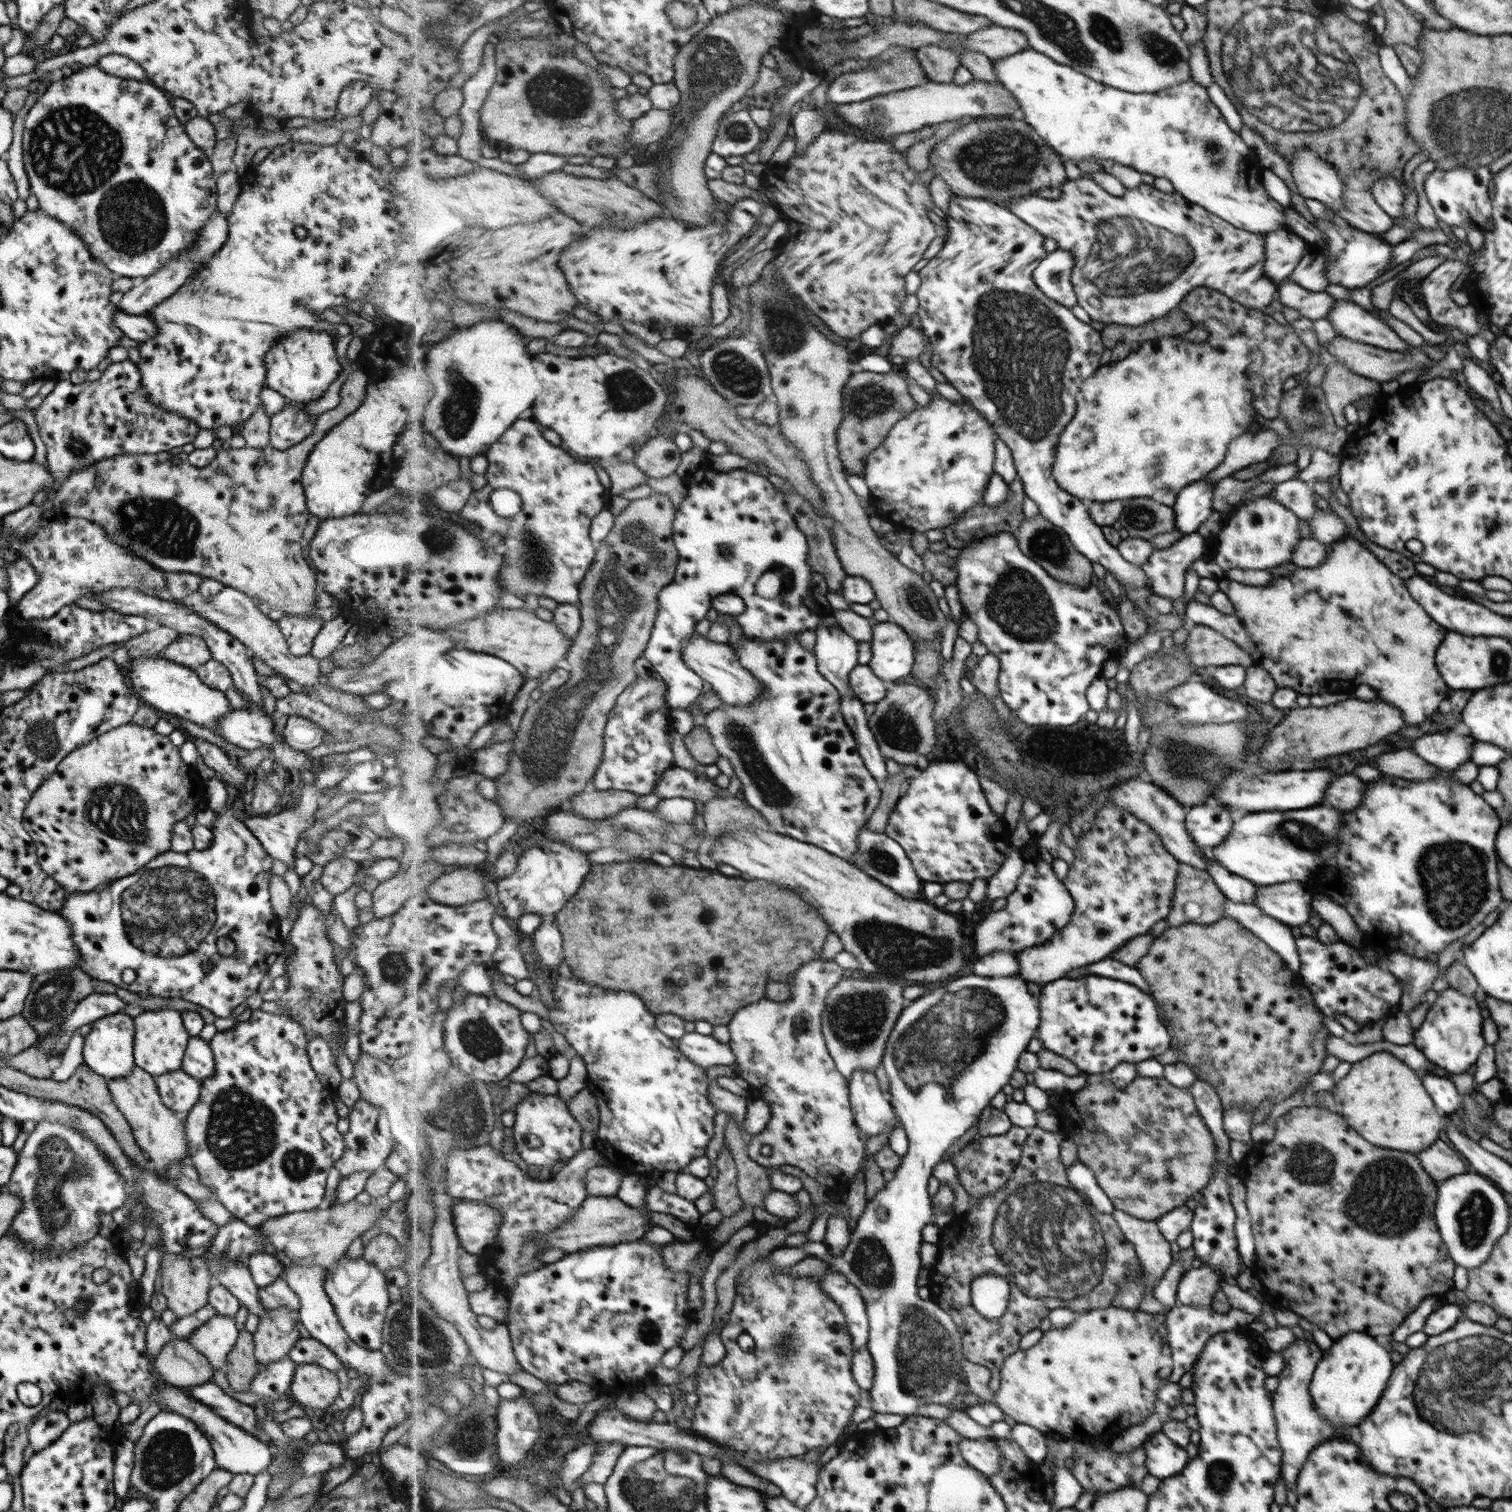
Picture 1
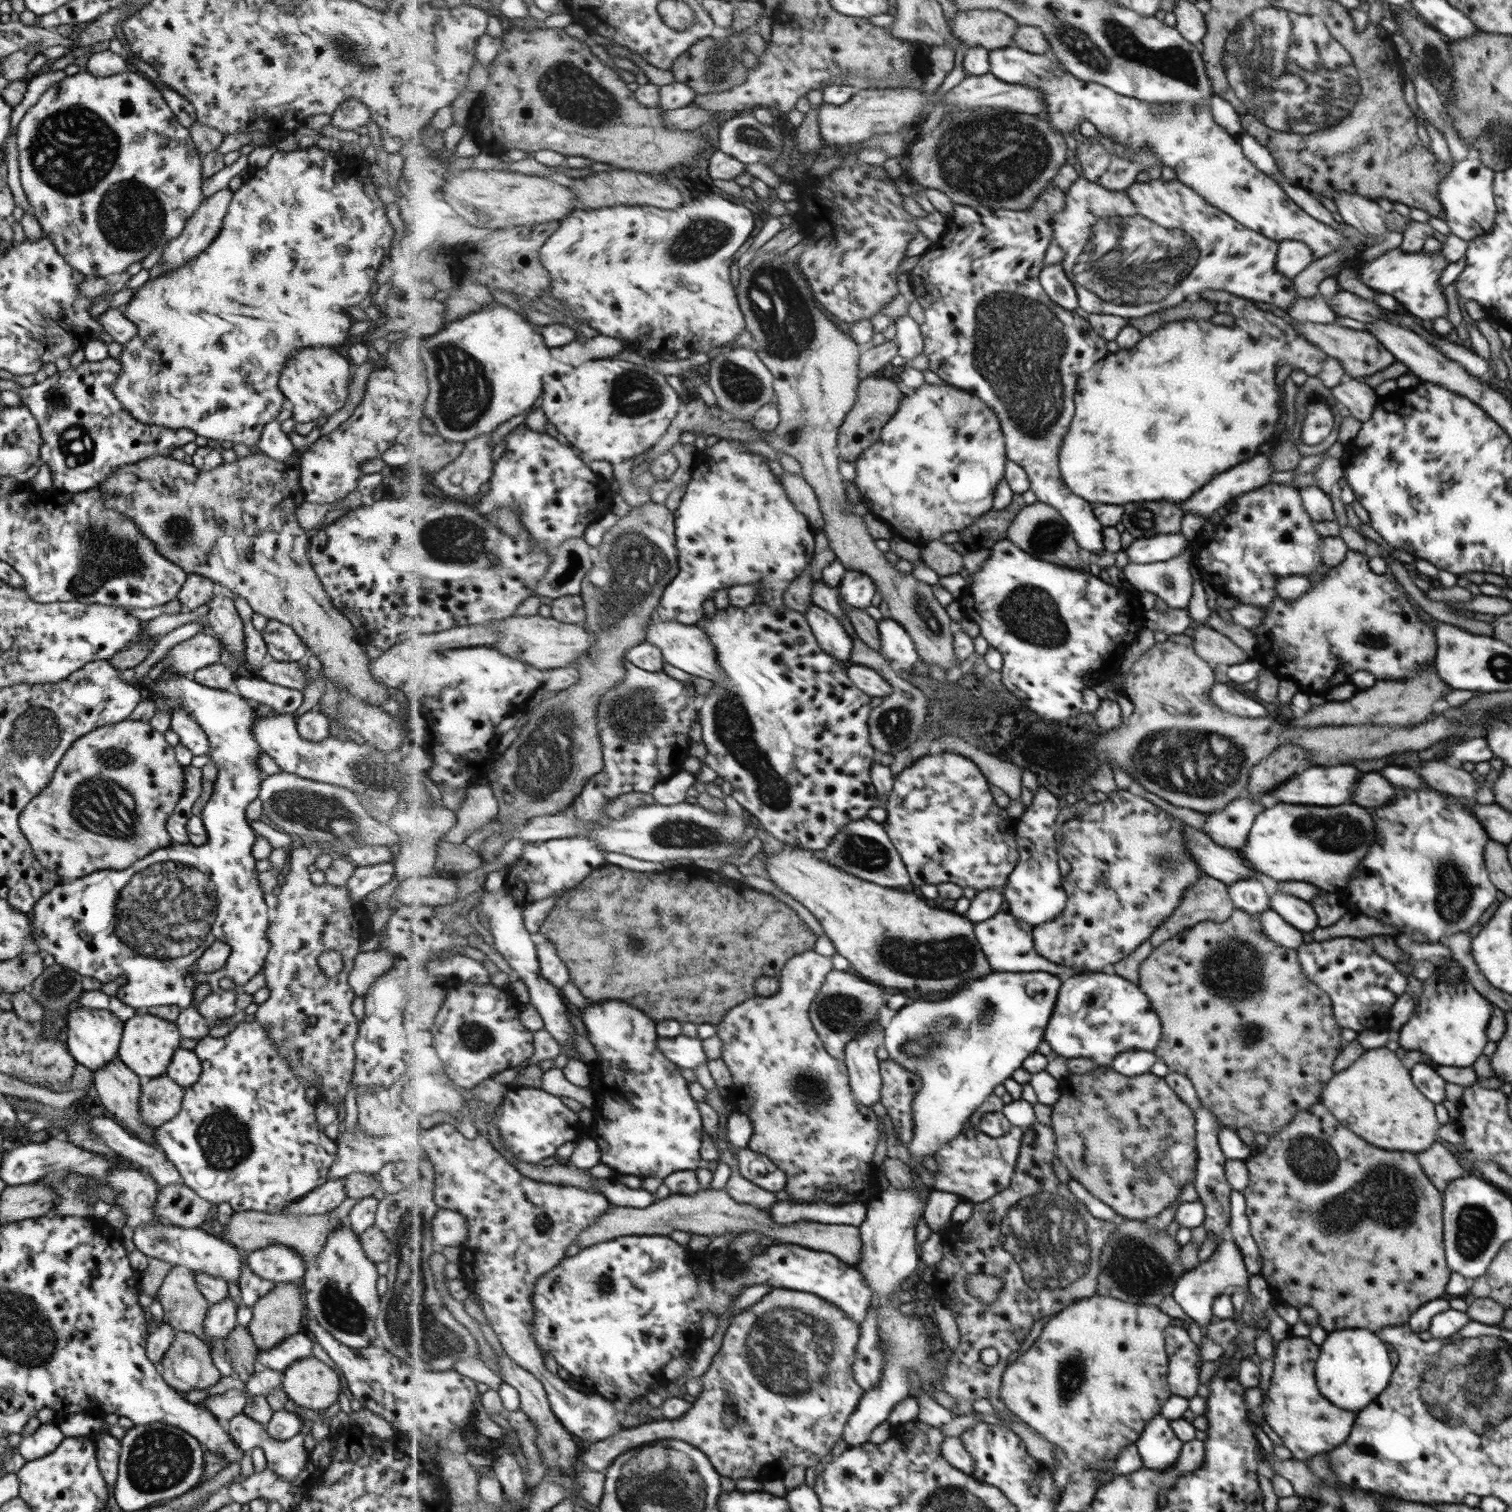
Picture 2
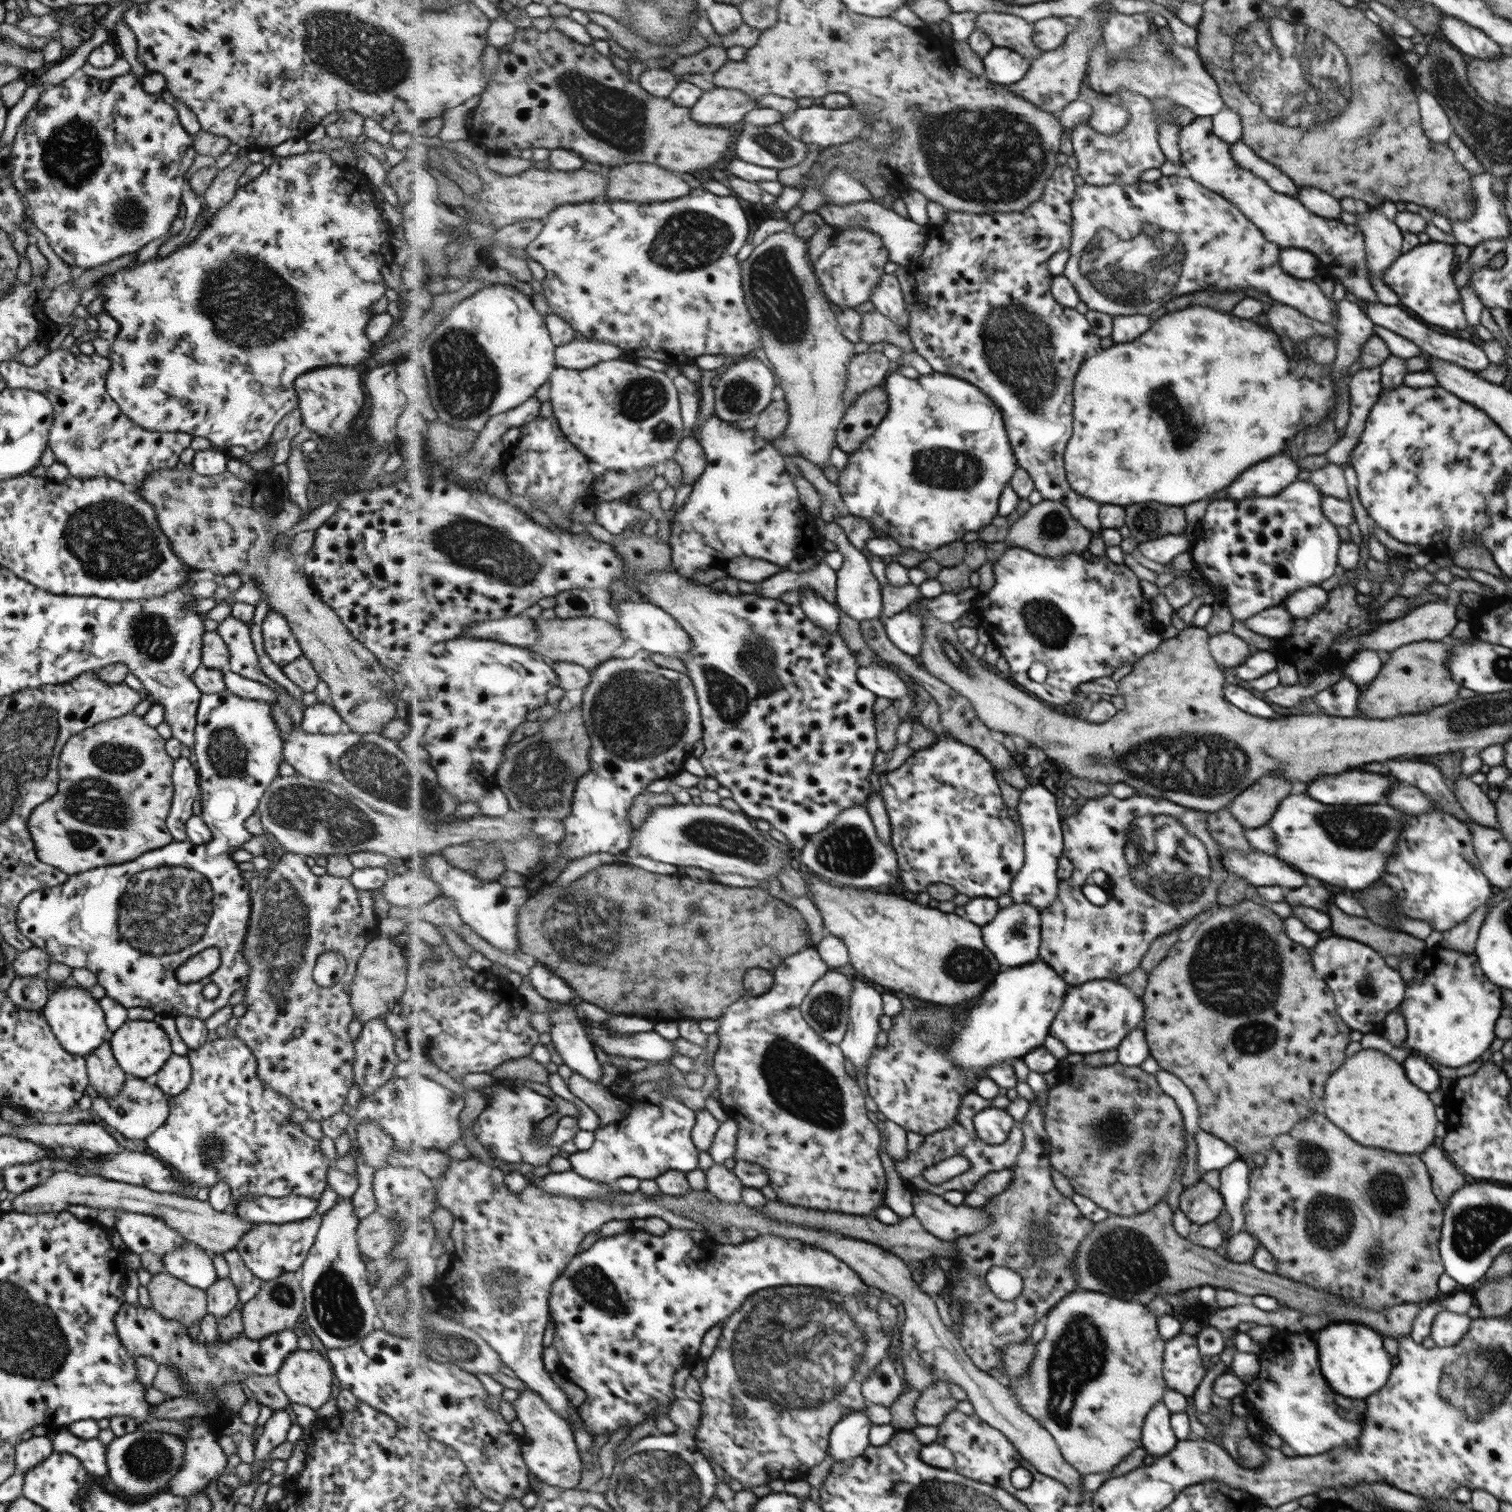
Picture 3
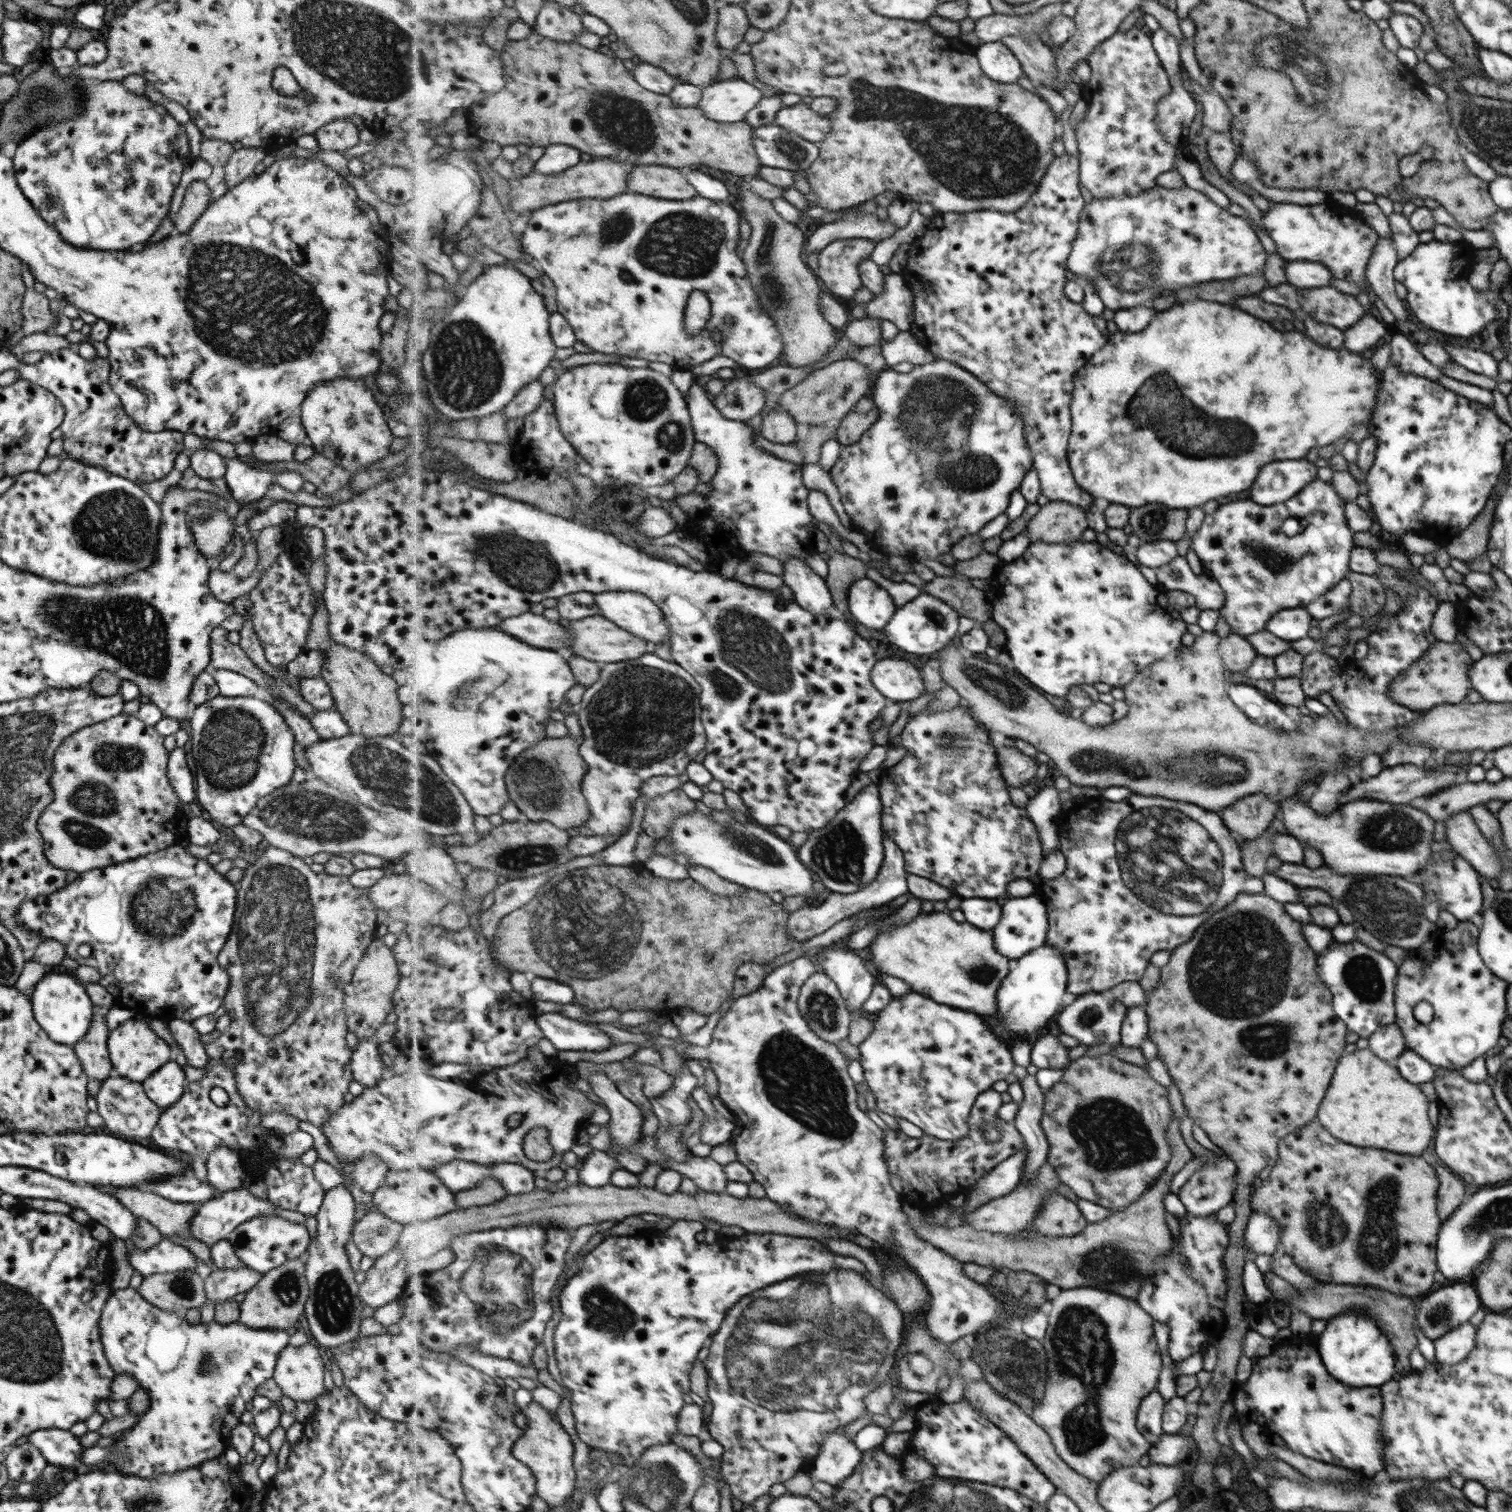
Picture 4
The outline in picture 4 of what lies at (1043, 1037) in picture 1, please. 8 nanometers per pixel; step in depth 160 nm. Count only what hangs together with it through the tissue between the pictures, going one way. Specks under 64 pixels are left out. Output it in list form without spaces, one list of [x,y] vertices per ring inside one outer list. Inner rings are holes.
[[[1110,991],[1088,992],[1081,996],[1069,998],[1066,1006],[1057,1018],[1061,1032],[1077,1040],[1078,1045],[1111,1044],[1120,1042],[1122,1020],[1125,1019],[1127,1006],[1122,1001],[1115,1000]]]

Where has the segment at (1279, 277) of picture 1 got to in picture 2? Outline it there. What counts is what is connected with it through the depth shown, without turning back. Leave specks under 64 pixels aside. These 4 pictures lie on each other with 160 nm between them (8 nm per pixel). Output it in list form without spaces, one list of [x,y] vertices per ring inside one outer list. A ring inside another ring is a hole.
[[[1280,240],[1277,250],[1277,272],[1287,280],[1293,279],[1311,264],[1315,256],[1309,247],[1297,240]]]

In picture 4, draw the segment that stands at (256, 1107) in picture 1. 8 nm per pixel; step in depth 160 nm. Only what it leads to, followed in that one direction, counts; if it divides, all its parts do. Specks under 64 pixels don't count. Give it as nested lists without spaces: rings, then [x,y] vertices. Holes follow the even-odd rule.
[[[206,1062],[203,1069],[207,1071],[205,1077],[199,1081],[186,1082],[179,1100],[161,1111],[148,1140],[157,1147],[157,1150],[166,1154],[170,1154],[169,1152],[189,1154],[191,1158],[199,1157],[204,1164],[212,1150],[231,1149],[246,1162],[246,1174],[249,1175],[247,1178],[251,1182],[263,1182],[269,1202],[280,1206],[281,1209],[295,1210],[304,1216],[314,1216],[321,1206],[325,1190],[313,1177],[311,1167],[303,1166],[299,1157],[286,1160],[271,1153],[265,1139],[267,1133],[276,1138],[277,1134],[261,1128],[261,1114],[247,1109],[247,1105],[237,1095],[232,1064]],[[211,1088],[222,1088],[227,1093],[229,1100],[222,1108],[215,1106],[209,1099]]]

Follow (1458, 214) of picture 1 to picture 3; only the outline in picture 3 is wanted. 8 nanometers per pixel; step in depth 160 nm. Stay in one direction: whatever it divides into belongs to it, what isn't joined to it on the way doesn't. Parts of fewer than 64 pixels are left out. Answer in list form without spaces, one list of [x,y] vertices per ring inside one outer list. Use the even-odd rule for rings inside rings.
[[[1487,172],[1479,175],[1469,174],[1472,182],[1473,213],[1467,220],[1453,220],[1451,235],[1455,237],[1456,244],[1463,244],[1470,249],[1481,242],[1494,239],[1505,239],[1509,234],[1509,223],[1502,202],[1492,193],[1493,176]]]

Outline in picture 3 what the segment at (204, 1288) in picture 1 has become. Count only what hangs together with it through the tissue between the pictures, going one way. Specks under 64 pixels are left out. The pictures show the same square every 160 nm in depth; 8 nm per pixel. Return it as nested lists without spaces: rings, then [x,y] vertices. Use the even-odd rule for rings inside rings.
[[[166,1272],[150,1276],[146,1285],[151,1308],[163,1318],[178,1320],[185,1328],[207,1314],[206,1293]],[[250,1375],[241,1381],[261,1405],[267,1405],[272,1411],[285,1409],[288,1406],[287,1397],[279,1388],[275,1375]]]

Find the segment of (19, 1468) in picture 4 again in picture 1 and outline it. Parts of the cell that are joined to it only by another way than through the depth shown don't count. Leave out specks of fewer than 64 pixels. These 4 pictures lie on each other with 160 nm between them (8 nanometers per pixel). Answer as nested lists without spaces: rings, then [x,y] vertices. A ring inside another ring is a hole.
[[[50,1411],[47,1417],[41,1420],[33,1420],[33,1424],[28,1429],[28,1446],[37,1452],[56,1438],[67,1428],[69,1424],[69,1413],[61,1411]]]

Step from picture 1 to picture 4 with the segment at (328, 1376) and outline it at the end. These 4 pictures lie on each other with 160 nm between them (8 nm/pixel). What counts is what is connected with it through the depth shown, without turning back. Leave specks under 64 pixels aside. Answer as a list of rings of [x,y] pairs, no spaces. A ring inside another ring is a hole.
[[[309,1343],[297,1347],[287,1344],[277,1355],[272,1380],[291,1400],[305,1402],[324,1391],[324,1370],[317,1347]]]

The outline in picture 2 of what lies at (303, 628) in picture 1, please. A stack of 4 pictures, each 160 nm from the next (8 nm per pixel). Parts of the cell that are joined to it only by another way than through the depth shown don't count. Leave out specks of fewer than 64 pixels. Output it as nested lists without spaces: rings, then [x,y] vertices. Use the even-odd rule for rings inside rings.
[[[267,620],[260,634],[267,647],[267,659],[274,662],[297,662],[307,650],[293,629],[277,620]]]

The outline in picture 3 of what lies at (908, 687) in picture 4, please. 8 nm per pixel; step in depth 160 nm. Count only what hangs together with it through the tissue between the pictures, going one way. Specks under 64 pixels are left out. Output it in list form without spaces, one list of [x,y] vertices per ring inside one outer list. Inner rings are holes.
[[[885,666],[861,667],[858,672],[858,680],[865,688],[875,692],[877,697],[883,697],[890,701],[898,700],[909,694],[905,680],[895,670],[885,668]]]

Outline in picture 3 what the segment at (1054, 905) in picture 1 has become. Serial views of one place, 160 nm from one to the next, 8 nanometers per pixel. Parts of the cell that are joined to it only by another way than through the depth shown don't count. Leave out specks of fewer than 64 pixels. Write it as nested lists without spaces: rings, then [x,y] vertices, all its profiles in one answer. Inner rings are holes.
[[[1032,782],[1022,791],[1020,803],[1017,806],[1020,812],[1022,829],[1026,836],[1026,866],[1015,877],[1008,894],[1014,903],[1031,904],[1041,912],[1055,904],[1058,899],[1061,880],[1057,878],[1059,858],[1064,855],[1064,830],[1062,817],[1059,815],[1057,796],[1048,790],[1041,782]]]

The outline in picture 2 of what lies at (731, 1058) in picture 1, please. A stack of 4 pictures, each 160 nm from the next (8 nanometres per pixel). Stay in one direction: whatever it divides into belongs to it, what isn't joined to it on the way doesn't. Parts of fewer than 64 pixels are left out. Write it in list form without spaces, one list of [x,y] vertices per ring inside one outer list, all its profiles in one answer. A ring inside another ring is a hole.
[[[683,1034],[675,1038],[660,1036],[658,1046],[667,1058],[683,1068],[695,1068],[699,1064],[707,1064],[709,1060],[701,1038],[691,1038]]]

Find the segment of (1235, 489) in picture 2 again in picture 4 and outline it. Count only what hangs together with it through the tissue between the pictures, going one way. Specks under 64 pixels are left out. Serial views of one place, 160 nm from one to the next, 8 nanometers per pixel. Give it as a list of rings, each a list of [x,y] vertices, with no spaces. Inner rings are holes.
[[[1305,458],[1266,463],[1248,489],[1249,499],[1267,506],[1283,502],[1315,479],[1317,471]]]

